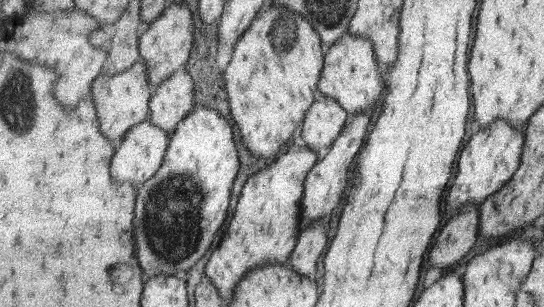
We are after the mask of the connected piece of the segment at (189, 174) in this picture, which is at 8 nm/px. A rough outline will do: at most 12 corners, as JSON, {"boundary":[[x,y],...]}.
{"boundary":[[196,106],[138,187],[145,282],[184,275],[226,224],[234,126]]}

